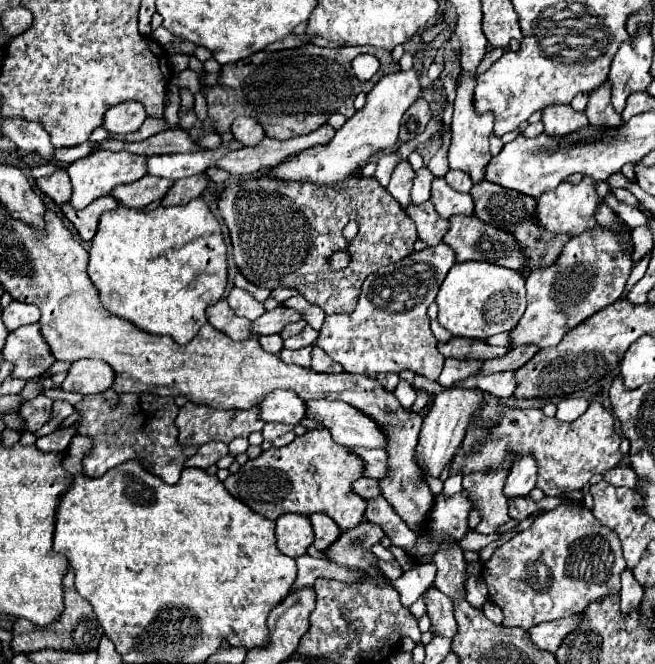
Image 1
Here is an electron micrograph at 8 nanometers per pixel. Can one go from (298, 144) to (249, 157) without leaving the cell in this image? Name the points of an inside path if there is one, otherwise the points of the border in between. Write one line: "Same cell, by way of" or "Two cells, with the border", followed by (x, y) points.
Same cell, by way of (273, 154)

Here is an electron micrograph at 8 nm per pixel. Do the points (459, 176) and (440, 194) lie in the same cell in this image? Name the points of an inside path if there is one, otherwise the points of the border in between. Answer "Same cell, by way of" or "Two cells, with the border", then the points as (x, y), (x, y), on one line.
Two cells, with the border (445, 178), (447, 185), (455, 189), (455, 191), (464, 194), (470, 193)

